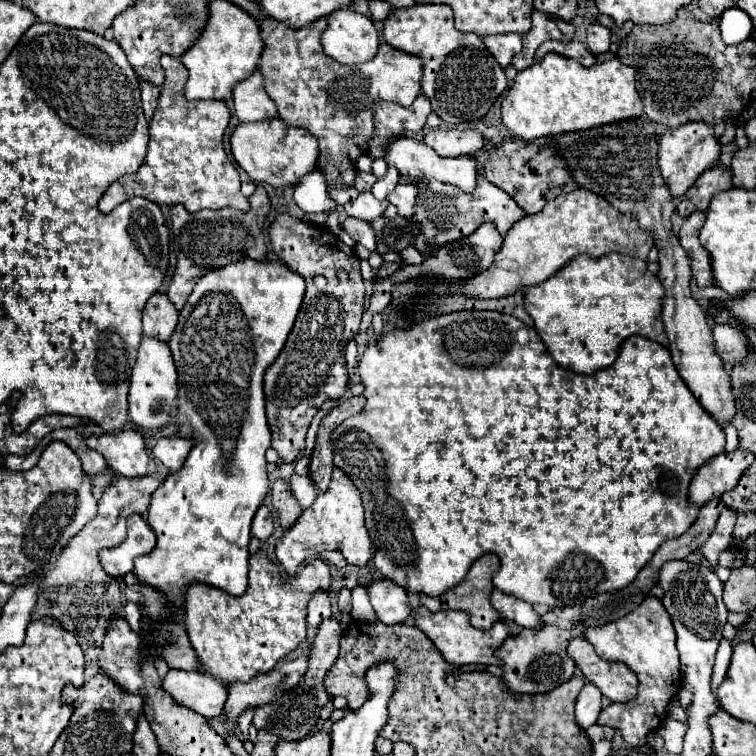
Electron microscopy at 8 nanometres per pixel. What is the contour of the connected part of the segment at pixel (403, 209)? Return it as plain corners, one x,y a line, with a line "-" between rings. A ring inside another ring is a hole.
398,183
396,189
388,195
388,201
398,207
400,215
412,217
418,201
418,187
414,183

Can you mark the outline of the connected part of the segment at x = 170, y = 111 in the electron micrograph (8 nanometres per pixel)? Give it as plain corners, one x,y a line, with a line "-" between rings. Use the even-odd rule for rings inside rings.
162,55
162,69
166,81
160,87
156,113
150,121
148,155
140,169
114,181
102,195
98,209
110,213
126,197
146,197
158,205
182,203
190,213
202,209
238,209
248,211
250,203
240,191
240,175
224,151
224,131
230,123
230,111
222,101
188,101
184,97
184,83
188,71
178,57

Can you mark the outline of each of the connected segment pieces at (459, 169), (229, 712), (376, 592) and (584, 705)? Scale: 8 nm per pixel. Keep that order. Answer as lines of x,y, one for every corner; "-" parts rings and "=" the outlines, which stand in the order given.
396,137
390,147
388,155
384,157
388,165
394,165
402,177
410,177
416,181
426,181
426,179
438,179
442,183
450,183
460,187
462,191
470,193
476,187
476,179
480,175
480,165
472,155
456,155
456,157
440,157
436,155
428,145
422,141
416,141
412,137
=
302,643
296,651
288,653
286,657
282,657
282,659
276,663
276,667
274,667
272,671
262,673
262,675
256,675
256,677
250,679
248,683
242,683
242,681
230,683
230,685
228,685
228,701
226,701
226,705
224,705
224,711
222,711
220,717
216,717
216,719
222,721
224,729
226,729
228,733
234,733
234,729
238,727
238,717
240,717
248,707
258,707
258,705
262,705
262,703
272,703
274,699
282,697
286,691
290,691
292,687
296,687
298,681
300,681
300,677
302,677
302,673
306,671
308,653
310,653
310,645
308,645
308,643
=
374,579
368,583
368,597
376,611
376,617
386,625
402,623
410,617
408,595
404,587
396,585
390,579
=
586,683
576,701
576,721
582,729
588,729
596,723
602,711
602,693
592,683

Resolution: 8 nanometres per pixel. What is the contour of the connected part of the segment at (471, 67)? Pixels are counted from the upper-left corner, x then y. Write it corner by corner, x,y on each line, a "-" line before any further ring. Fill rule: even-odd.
416,3
412,7
394,9
384,19
382,29
388,45
422,59
422,93
432,101
432,111
450,125
470,123
484,117
506,89
504,69
480,37
474,33
462,33
452,23
450,7

